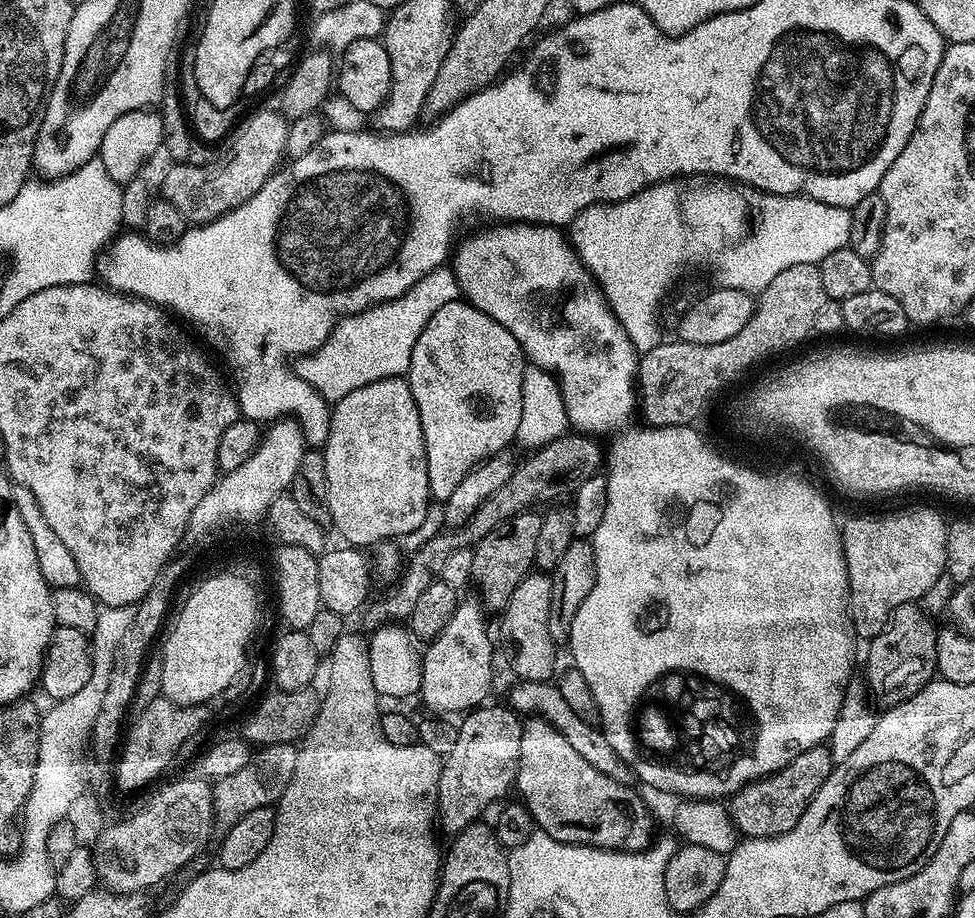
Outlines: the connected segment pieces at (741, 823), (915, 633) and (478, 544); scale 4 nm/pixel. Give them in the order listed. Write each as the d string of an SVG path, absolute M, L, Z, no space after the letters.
M826 746L811 748L794 762L782 766L782 770L771 772L769 776L761 776L759 780L737 787L736 793L732 796L730 803L730 815L732 825L736 828L741 837L757 840L758 838L770 838L771 836L781 836L794 826L798 826L798 818L810 806L814 794L826 782L826 778L831 774L834 767L832 751Z
M919 603L898 606L888 617L888 624L867 645L868 661L864 664L866 688L880 706L900 704L909 700L920 688L937 675L936 634L937 625L928 621Z
M529 510L514 514L508 520L503 520L486 538L476 540L472 553L474 554L474 570L472 578L476 586L480 586L483 601L489 609L503 609L504 603L514 594L514 586L529 572L533 571L538 550L538 534L542 531L542 515L539 511Z

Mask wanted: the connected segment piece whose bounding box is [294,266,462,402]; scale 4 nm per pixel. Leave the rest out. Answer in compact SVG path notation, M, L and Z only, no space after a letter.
M448 266L435 268L414 286L410 286L405 296L399 296L396 300L387 300L385 304L374 304L364 312L358 312L354 316L345 316L343 320L338 321L335 330L328 335L323 346L295 361L295 375L300 376L302 382L309 384L315 392L320 393L329 402L346 398L350 390L358 390L358 386L370 386L370 382L378 382L387 376L403 377L408 371L414 342L418 342L418 334L422 334L426 322L430 322L434 310L446 306L446 302L461 299L461 296L455 271Z

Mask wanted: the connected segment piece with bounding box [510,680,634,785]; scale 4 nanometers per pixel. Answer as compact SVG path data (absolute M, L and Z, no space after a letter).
M547 680L516 682L512 688L510 707L517 714L541 716L548 724L553 724L562 734L562 738L566 738L566 742L570 742L570 746L574 746L574 750L578 750L578 754L582 754L582 758L586 758L586 762L590 762L590 766L594 766L594 770L602 770L602 774L606 774L606 778L614 778L627 785L633 783L634 773L628 767L628 763L614 752L614 746L610 746L610 742L597 725L582 722L582 718L578 718L578 714L574 714L573 708L566 703L566 698L562 698L560 689L555 683Z

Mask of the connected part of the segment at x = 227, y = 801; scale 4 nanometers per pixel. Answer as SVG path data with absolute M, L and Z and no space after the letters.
M269 744L253 751L249 764L242 766L242 770L234 770L234 774L229 777L217 779L212 790L212 799L216 806L216 824L227 830L234 826L234 822L238 822L238 818L246 818L250 810L279 804L294 774L296 750L296 744Z

